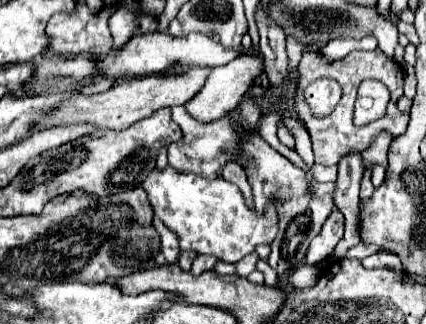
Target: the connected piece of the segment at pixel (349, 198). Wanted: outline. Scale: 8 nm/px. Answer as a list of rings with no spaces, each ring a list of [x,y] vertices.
[[[350,152],[346,156],[342,156],[342,160],[338,162],[338,186],[334,192],[334,204],[336,208],[340,208],[340,212],[346,218],[346,232],[344,238],[340,240],[340,244],[334,248],[332,258],[344,258],[348,252],[348,246],[356,246],[360,244],[358,240],[358,190],[360,190],[360,178],[364,172],[364,164],[362,164],[362,154],[360,152]]]

